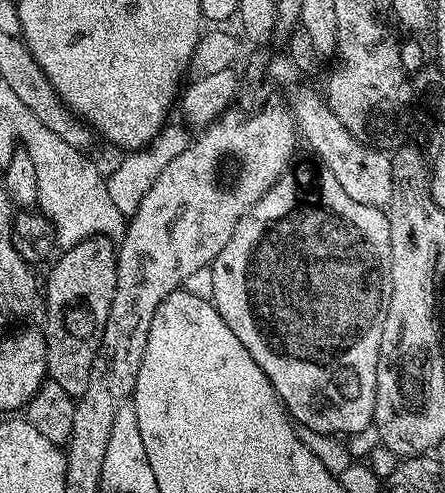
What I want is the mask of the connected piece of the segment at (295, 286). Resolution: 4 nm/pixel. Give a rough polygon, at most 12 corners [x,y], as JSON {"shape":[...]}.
{"shape":[[296,162],[211,299],[299,427],[372,426],[386,210]]}

